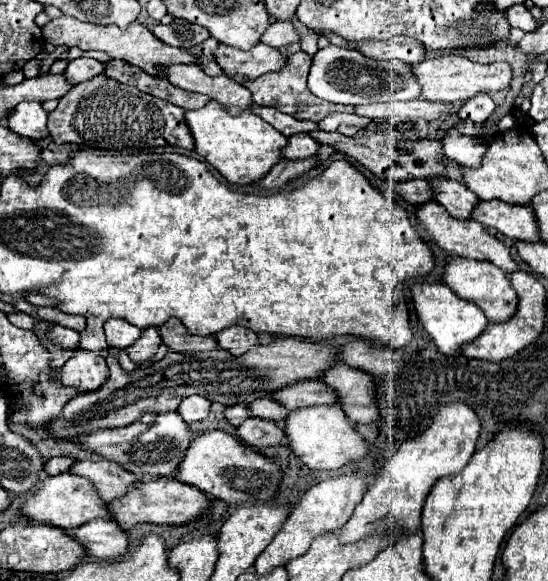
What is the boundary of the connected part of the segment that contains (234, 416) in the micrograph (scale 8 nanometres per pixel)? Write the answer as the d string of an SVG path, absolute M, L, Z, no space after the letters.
M236 404L236 406L228 406L228 408L224 408L224 416L226 416L226 420L228 420L234 428L238 428L244 420L252 418L252 414L248 412L248 408L242 406L242 404Z

